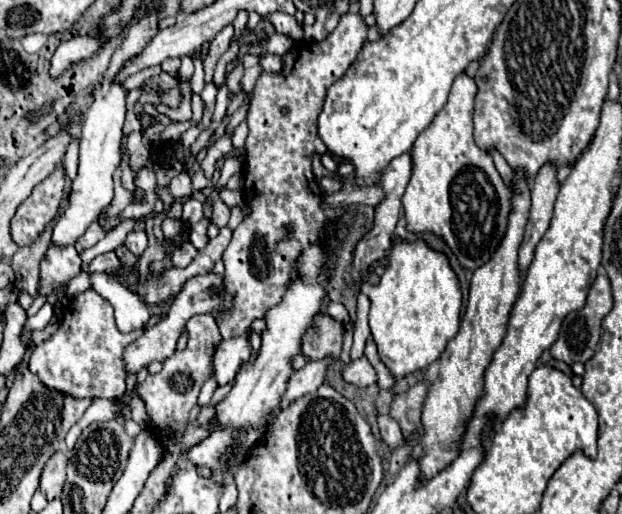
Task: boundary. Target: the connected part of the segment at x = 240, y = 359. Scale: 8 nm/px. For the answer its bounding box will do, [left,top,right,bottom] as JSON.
[214,338,250,386]

